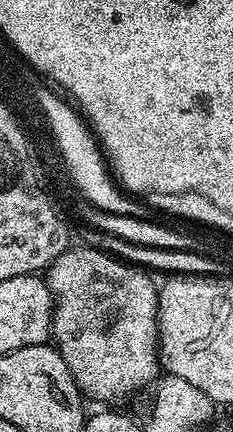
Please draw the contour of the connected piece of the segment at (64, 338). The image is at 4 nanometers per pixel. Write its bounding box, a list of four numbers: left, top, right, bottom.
[45,244,161,404]

